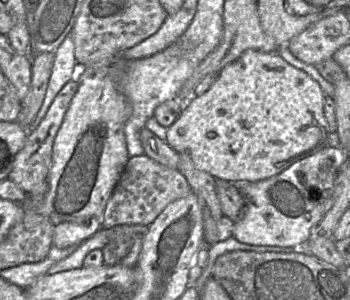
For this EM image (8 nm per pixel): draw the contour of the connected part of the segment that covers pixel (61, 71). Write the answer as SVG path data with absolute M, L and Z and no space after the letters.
M70 33L54 53L53 68L45 97L33 123L27 128L29 129L28 132L39 125L55 96L66 83L76 78L76 71L80 69L80 65L77 64L75 58L74 42Z

